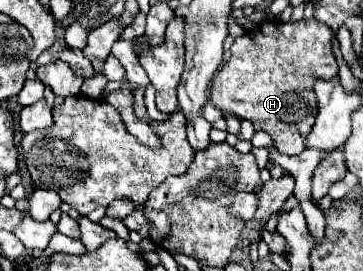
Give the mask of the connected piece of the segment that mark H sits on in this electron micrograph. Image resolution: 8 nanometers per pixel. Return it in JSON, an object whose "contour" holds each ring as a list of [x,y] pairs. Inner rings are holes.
{"contour":[[[278,19],[264,21],[260,25],[254,25],[248,29],[242,37],[236,37],[230,51],[232,57],[222,65],[222,69],[214,77],[214,91],[210,87],[210,101],[222,109],[224,113],[238,115],[240,119],[248,119],[254,129],[266,131],[272,135],[274,145],[280,153],[284,155],[300,155],[306,149],[306,135],[310,127],[314,125],[316,113],[318,113],[318,103],[314,95],[314,81],[320,79],[330,79],[338,73],[338,63],[334,59],[332,43],[330,39],[334,37],[334,31],[326,25],[322,25],[316,19],[304,19],[304,21],[288,21],[282,23]]]}

